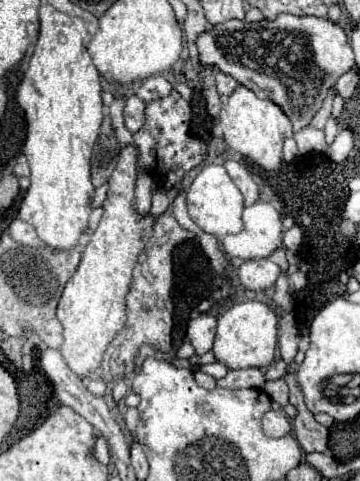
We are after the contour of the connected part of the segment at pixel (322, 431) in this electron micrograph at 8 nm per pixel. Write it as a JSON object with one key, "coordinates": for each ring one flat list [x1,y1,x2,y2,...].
{"coordinates":[[288,370,284,374,284,382,290,388,290,404,298,410,296,418,294,418,294,436,300,442,302,450,304,452,326,452,328,428,318,424,314,414,310,414,310,410,306,408,302,390,298,388,298,382,296,382,296,372]]}

